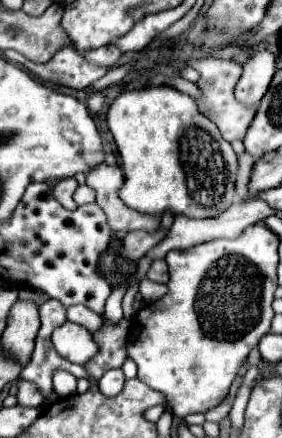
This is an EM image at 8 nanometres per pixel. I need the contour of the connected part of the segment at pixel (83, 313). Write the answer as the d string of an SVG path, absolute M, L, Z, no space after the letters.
M71 305L71 307L67 309L67 319L69 319L71 323L79 323L79 325L91 329L91 333L93 333L95 329L99 329L99 325L103 325L101 315L97 315L95 311L87 309L85 305Z

